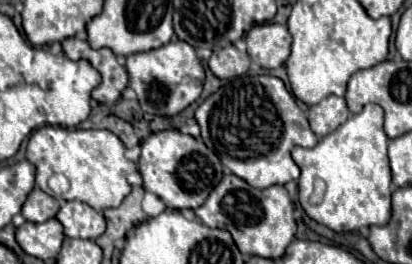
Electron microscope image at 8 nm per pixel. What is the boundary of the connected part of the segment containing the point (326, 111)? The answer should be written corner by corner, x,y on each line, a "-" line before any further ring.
329,95
317,105
311,105
307,111
309,125
317,137
325,137
327,133
335,131
343,121
349,119
349,109
345,97

